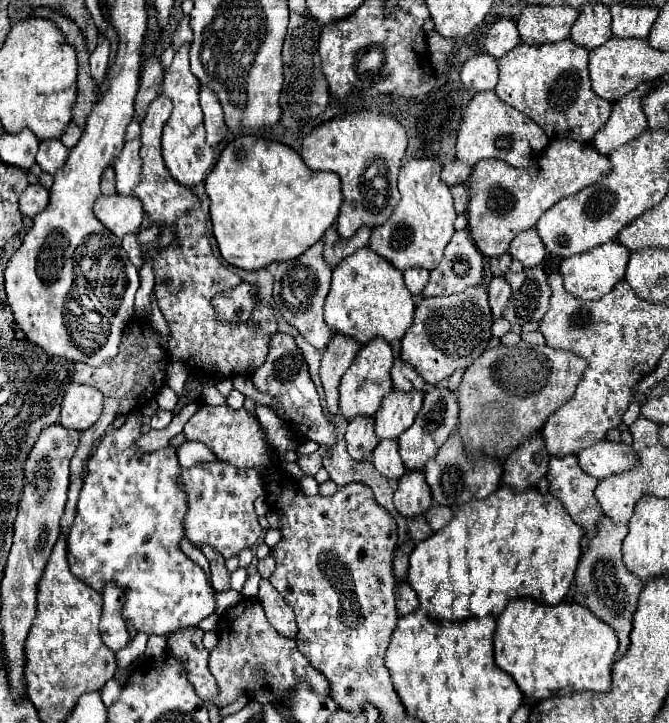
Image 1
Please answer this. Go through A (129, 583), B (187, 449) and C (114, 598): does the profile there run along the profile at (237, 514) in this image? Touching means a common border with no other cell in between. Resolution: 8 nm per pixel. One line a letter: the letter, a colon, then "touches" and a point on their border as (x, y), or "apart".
A: touches (186, 499)
B: touches (199, 462)
C: apart

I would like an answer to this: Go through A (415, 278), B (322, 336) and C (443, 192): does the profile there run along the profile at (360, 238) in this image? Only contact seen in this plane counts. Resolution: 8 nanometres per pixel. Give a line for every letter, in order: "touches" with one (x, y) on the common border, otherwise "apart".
A: apart
B: touches (324, 258)
C: touches (369, 237)

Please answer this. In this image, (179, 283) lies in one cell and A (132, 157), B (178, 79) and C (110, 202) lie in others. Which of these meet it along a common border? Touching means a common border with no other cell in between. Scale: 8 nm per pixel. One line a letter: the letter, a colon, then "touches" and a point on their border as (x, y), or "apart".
A: touches (141, 165)
B: touches (160, 145)
C: touches (140, 202)

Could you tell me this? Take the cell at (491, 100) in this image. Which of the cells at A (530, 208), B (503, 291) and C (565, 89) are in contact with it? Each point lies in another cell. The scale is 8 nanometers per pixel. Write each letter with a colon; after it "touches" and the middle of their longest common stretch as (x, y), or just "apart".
A: touches (510, 164)
B: apart
C: touches (523, 114)

